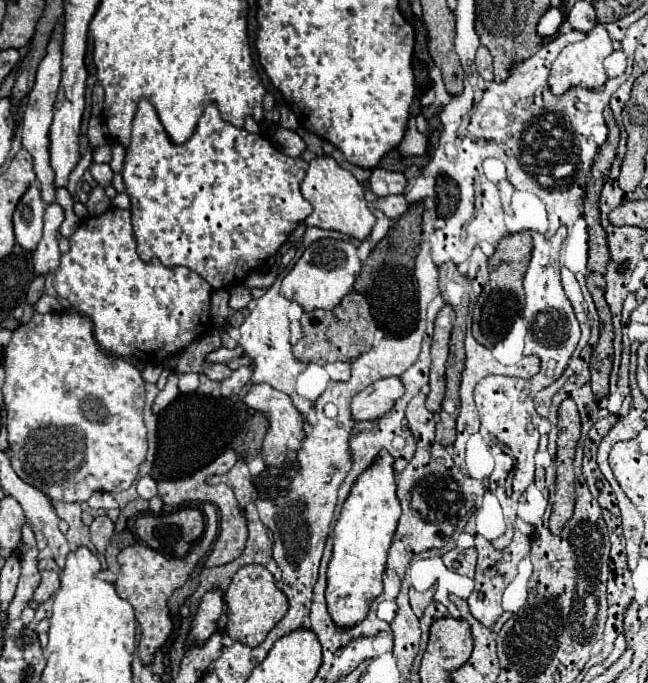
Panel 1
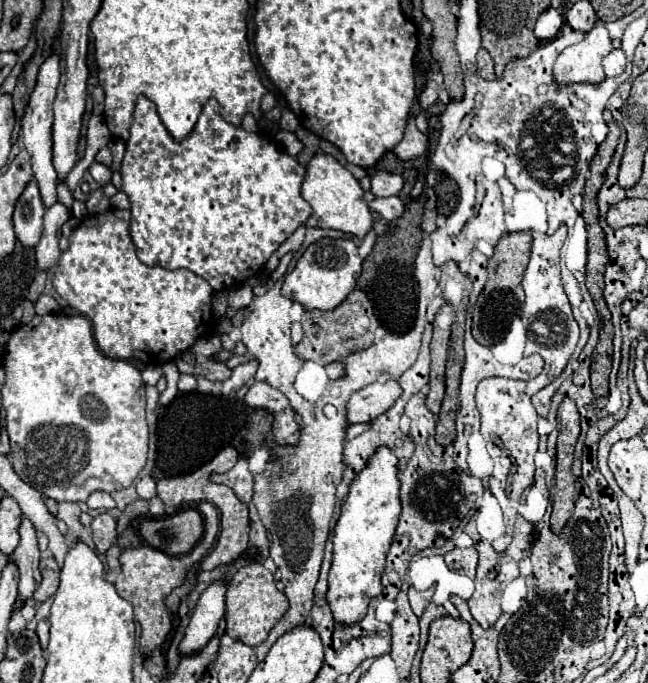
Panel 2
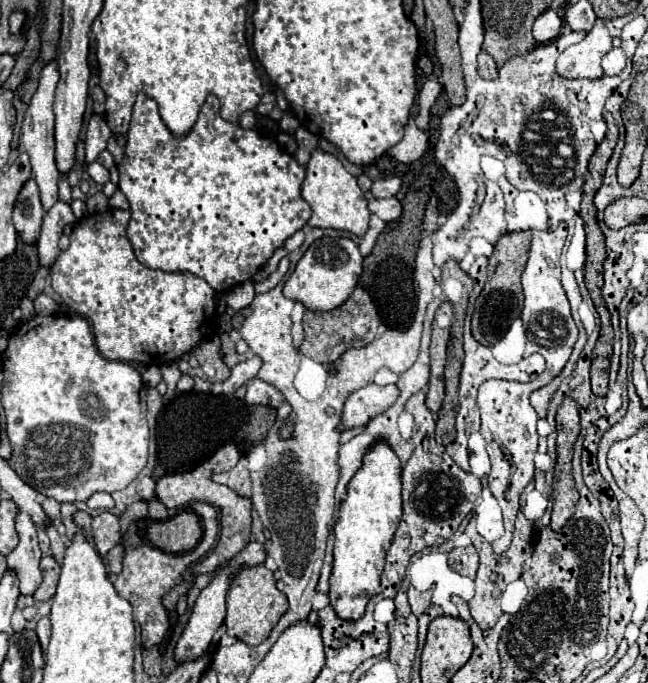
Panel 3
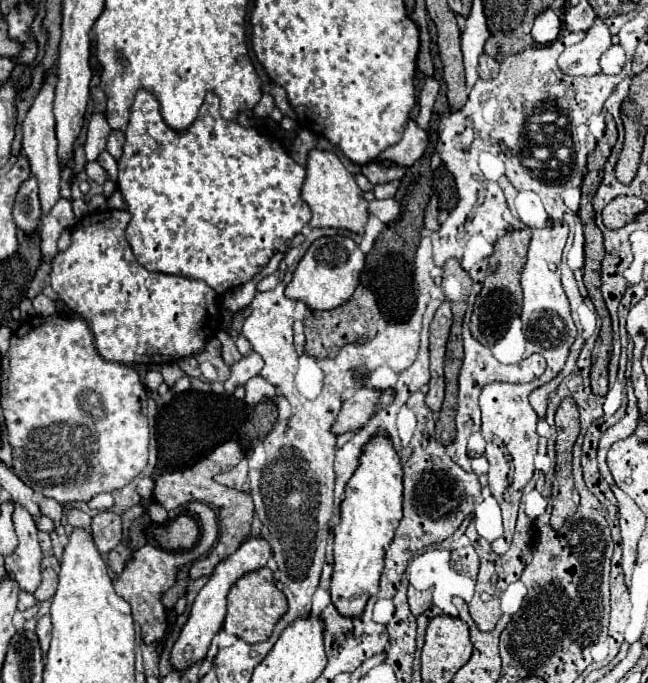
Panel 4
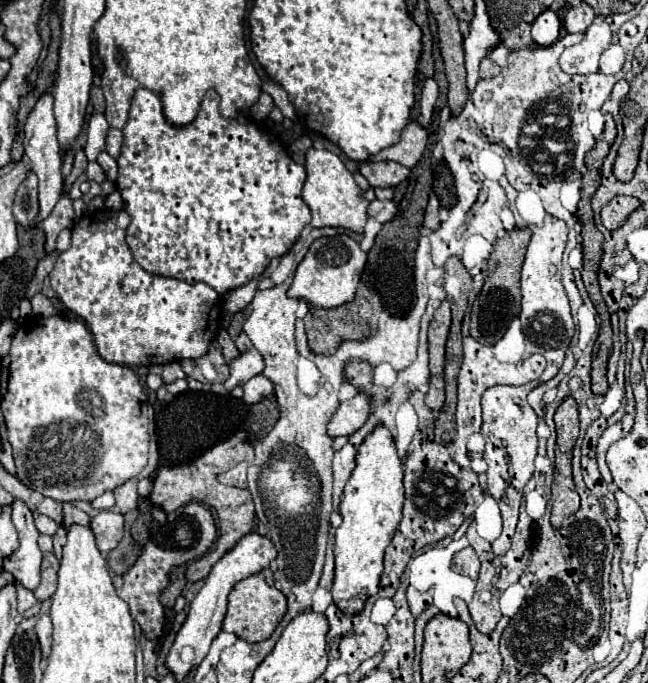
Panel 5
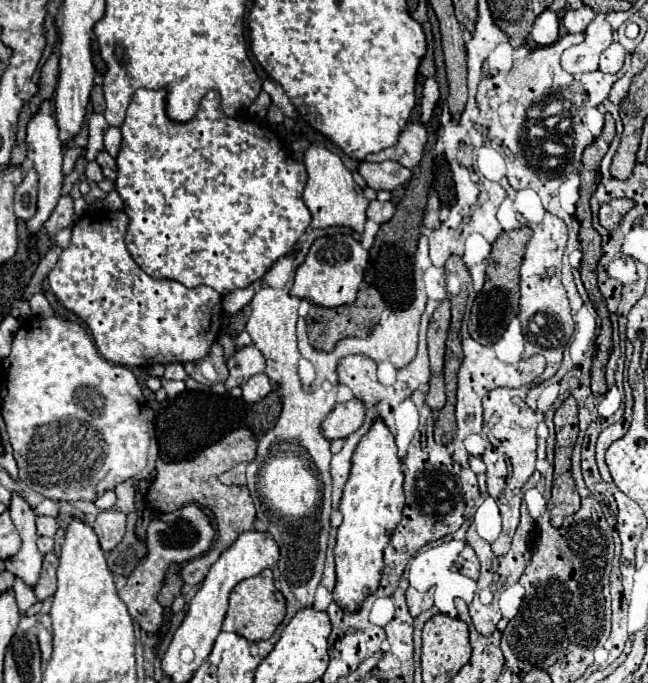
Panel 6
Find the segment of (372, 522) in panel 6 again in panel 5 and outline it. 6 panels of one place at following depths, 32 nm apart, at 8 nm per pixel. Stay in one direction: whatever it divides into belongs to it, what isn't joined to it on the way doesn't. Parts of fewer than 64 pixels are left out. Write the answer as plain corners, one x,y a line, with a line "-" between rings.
378,424
364,438
356,452
356,468
352,470
352,476
344,486
344,498
340,502
342,524
336,528
336,578
332,586
332,598
342,612
360,612
366,598
378,592
384,550
402,520
402,476
402,460
396,454
394,438
386,426

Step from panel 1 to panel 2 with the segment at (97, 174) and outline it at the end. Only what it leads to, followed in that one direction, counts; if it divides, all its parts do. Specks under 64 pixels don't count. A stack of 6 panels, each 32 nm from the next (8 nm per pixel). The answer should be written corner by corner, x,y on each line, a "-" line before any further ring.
94,162
94,164
88,168
88,172
90,172
90,176
92,176
100,186
106,186
106,184
110,182
110,176
112,176
110,168
104,166
104,164
100,164
100,162

